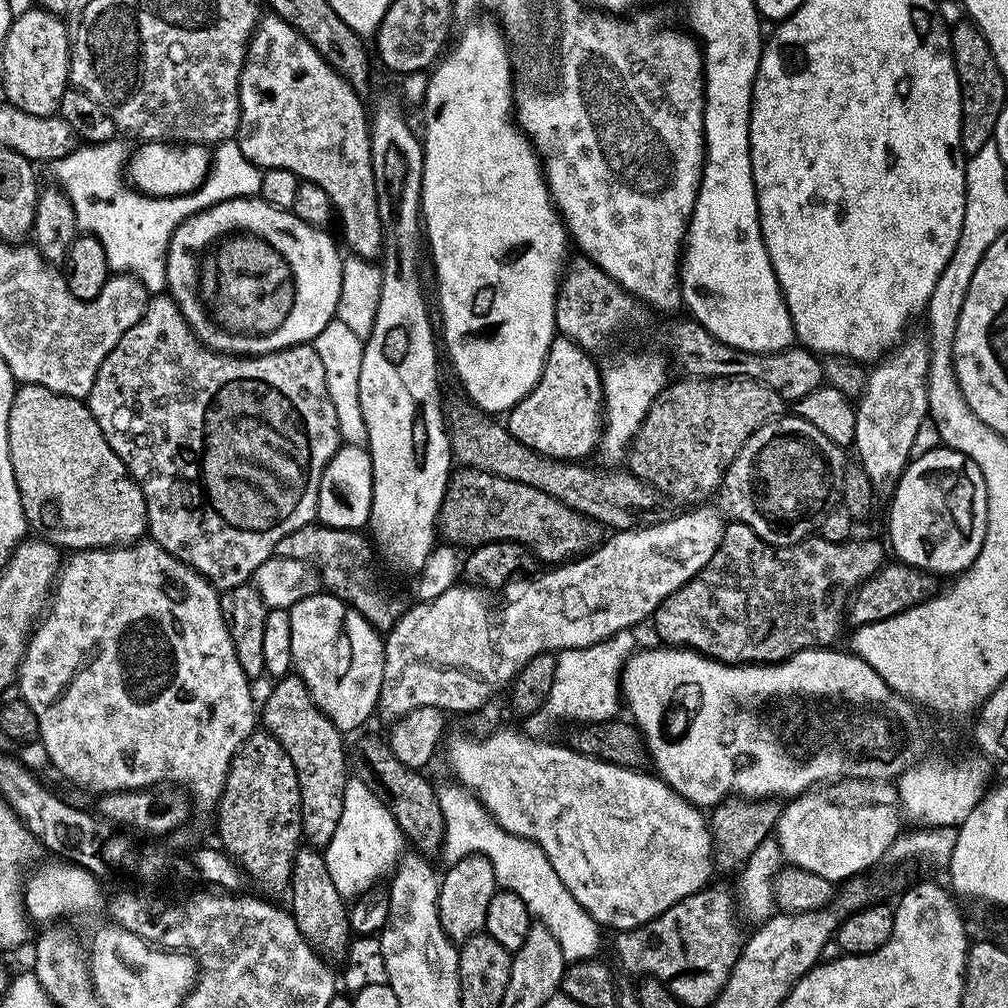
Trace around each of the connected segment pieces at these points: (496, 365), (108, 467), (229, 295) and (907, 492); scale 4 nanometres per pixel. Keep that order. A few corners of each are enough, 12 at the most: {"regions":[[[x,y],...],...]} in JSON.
{"regions":[[[499,23],[424,95],[420,210],[463,395],[540,381],[570,237]],[[20,384],[8,453],[57,549],[147,533],[142,490],[83,399]],[[259,198],[184,220],[167,291],[214,352],[336,319],[325,229]],[[919,453],[888,508],[890,552],[968,571],[988,525],[976,463]]]}

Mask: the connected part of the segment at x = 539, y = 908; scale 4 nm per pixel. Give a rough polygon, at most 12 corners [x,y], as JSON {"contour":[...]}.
{"contour":[[440,788],[442,856],[485,856],[568,962],[590,960],[601,925],[534,842],[471,792]]}

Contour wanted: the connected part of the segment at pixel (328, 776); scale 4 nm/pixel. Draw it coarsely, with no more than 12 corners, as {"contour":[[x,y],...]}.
{"contour":[[302,677],[275,681],[262,728],[300,783],[303,839],[328,847],[350,779],[345,737]]}

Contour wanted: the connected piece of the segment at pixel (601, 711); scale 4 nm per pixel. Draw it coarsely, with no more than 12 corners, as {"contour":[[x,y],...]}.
{"contour":[[633,629],[557,653],[547,700],[526,728],[543,737],[562,720],[619,712],[620,673]]}

